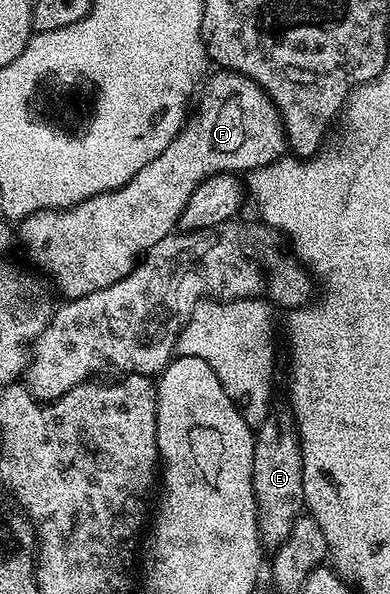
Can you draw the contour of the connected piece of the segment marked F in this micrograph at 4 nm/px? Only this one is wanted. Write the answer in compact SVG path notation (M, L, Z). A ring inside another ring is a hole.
M217 71L211 77L204 82L205 90L204 85L200 90L201 102L198 103L197 110L195 105L175 139L171 139L167 147L150 157L147 167L143 167L143 171L136 173L127 183L117 189L107 189L103 193L86 196L68 209L40 209L29 217L20 218L19 245L20 248L21 245L25 248L25 253L29 256L28 264L38 265L33 267L48 278L52 288L58 294L62 293L62 298L86 297L91 295L91 291L103 291L103 287L119 283L119 279L126 277L137 262L148 254L149 249L159 243L159 239L169 236L178 228L183 207L187 207L191 193L205 178L217 173L241 175L246 171L262 169L272 161L280 161L286 156L287 142L281 112L263 91L263 87L243 75L228 71Z

